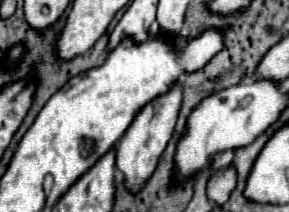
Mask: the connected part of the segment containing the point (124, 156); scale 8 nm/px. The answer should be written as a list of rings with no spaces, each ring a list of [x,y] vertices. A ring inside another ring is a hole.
[[[174,83],[172,91],[156,97],[136,115],[136,119],[132,121],[132,125],[128,127],[128,131],[124,133],[124,137],[116,145],[116,167],[124,173],[124,185],[130,193],[138,193],[146,185],[150,175],[156,171],[158,159],[172,137],[176,117],[180,111],[180,103],[182,103],[180,83]]]

